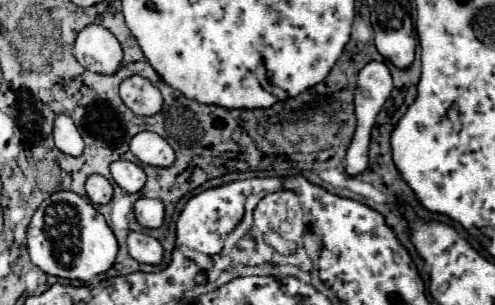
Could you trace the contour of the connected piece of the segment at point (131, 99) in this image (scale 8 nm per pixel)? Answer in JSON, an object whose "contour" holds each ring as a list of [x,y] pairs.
{"contour":[[[140,75],[122,81],[120,97],[126,103],[126,107],[130,107],[136,115],[144,115],[144,117],[156,115],[164,105],[162,93],[148,79]]]}

